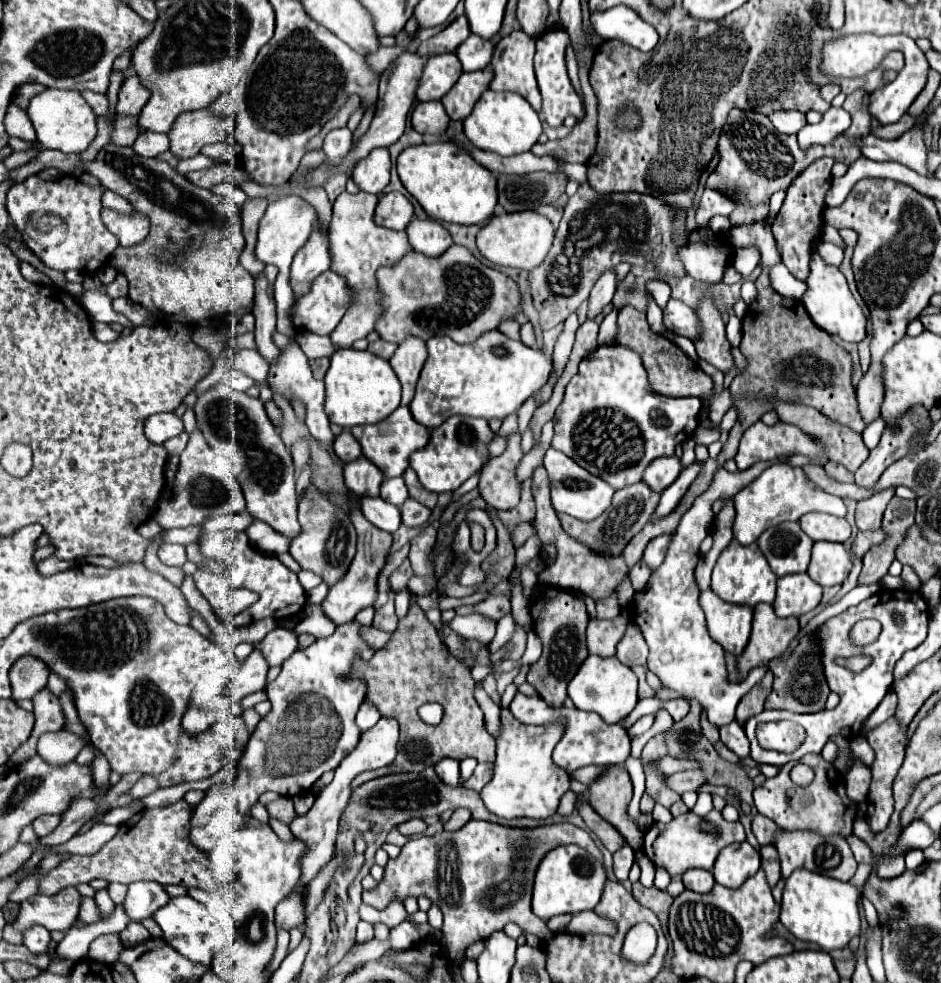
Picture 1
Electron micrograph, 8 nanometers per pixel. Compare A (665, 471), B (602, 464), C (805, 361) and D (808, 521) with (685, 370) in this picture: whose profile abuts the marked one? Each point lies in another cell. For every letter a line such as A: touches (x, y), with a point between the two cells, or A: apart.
A: apart
B: touches (648, 378)
C: touches (731, 396)
D: apart

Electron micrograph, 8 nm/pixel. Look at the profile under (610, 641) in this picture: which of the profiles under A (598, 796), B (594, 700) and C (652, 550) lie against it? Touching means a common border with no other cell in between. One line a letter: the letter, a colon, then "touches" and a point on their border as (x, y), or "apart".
A: apart
B: touches (601, 656)
C: apart

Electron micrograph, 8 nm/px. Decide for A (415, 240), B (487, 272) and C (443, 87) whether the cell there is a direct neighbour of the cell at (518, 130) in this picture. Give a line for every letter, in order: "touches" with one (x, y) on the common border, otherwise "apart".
A: apart
B: apart
C: apart

